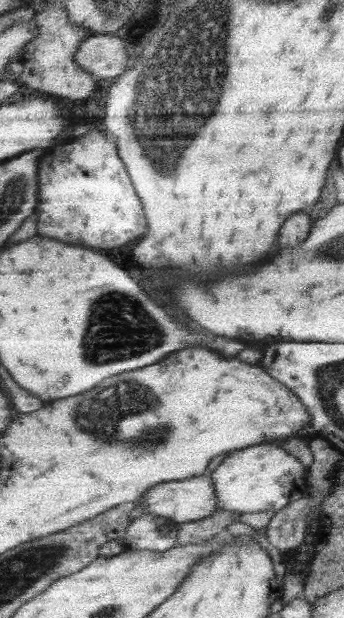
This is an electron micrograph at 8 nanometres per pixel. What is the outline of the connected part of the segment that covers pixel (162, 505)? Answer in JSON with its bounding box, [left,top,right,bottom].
[139,474,219,523]

